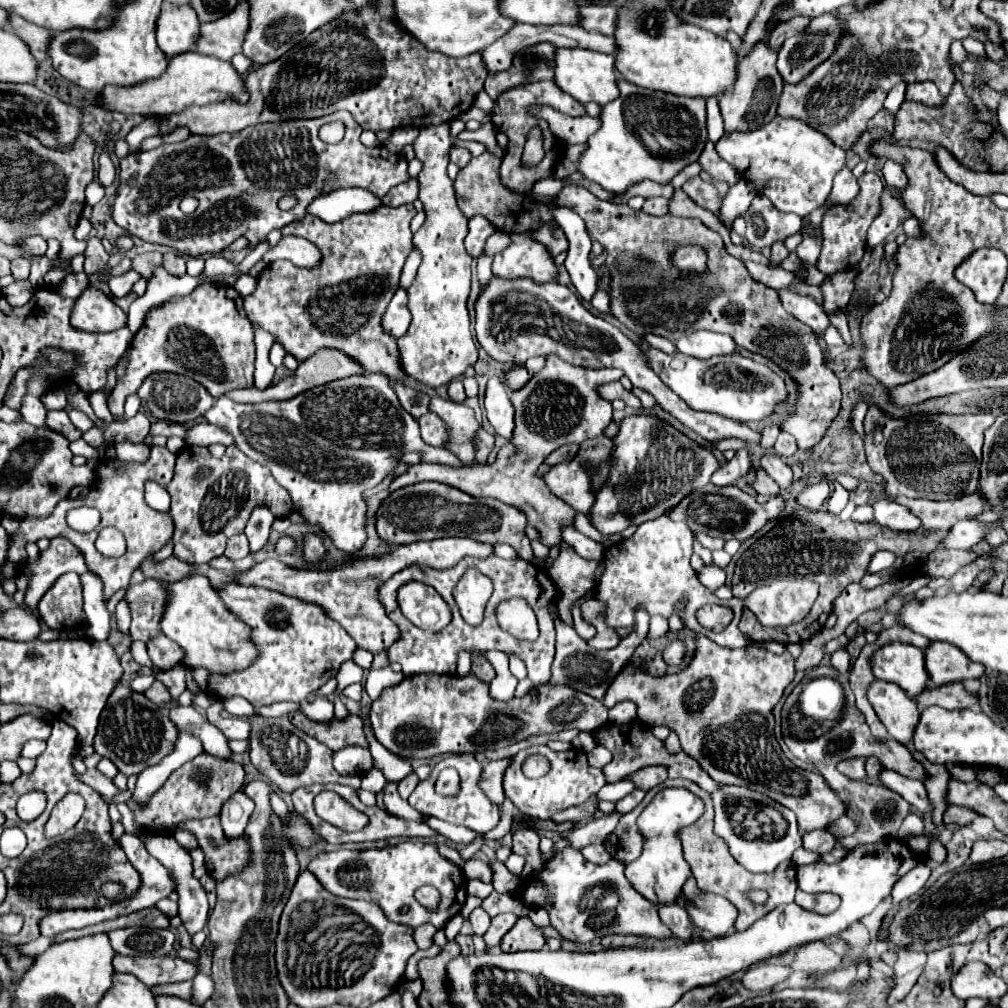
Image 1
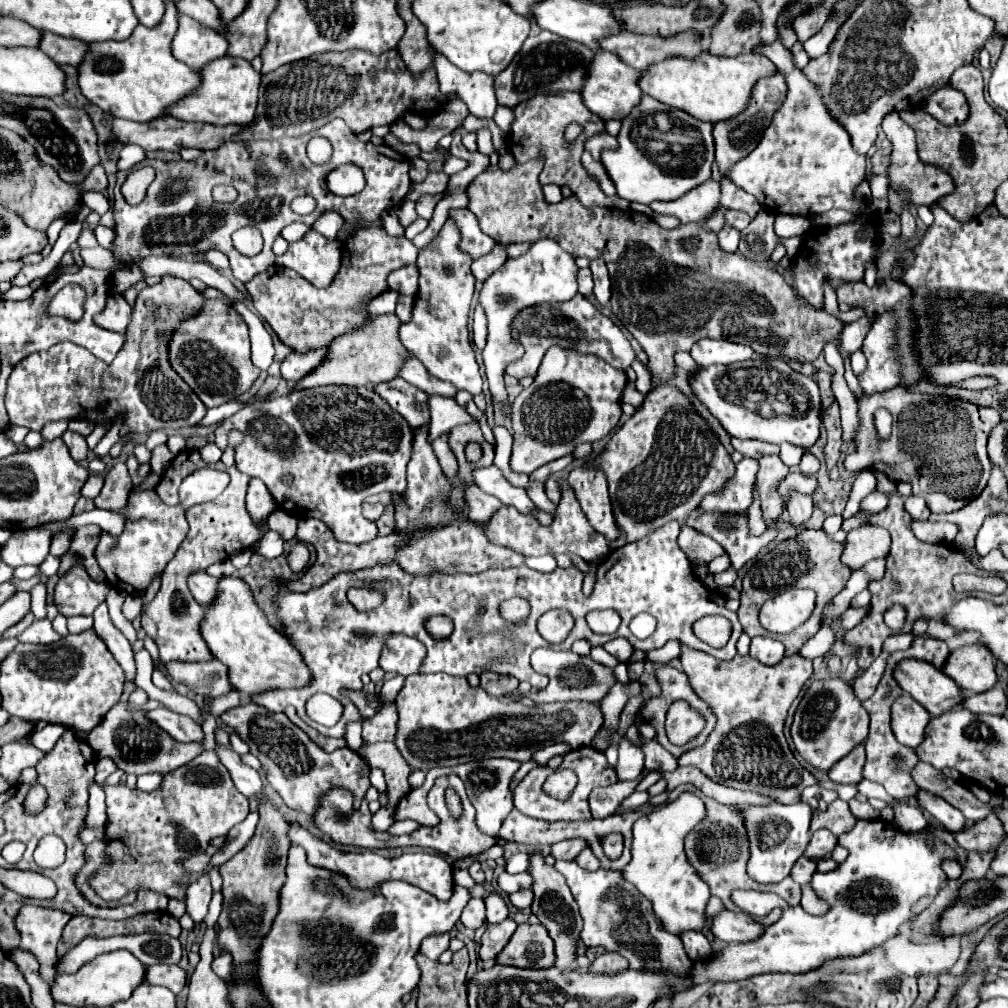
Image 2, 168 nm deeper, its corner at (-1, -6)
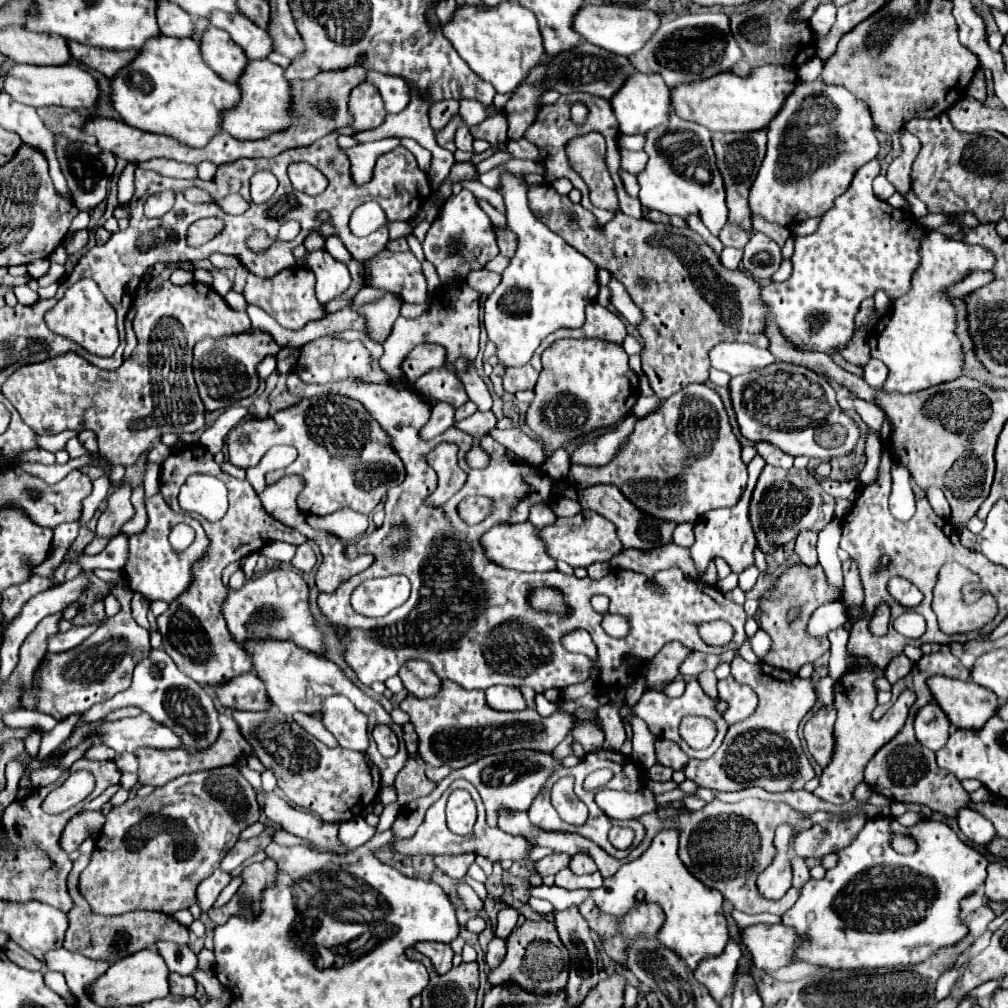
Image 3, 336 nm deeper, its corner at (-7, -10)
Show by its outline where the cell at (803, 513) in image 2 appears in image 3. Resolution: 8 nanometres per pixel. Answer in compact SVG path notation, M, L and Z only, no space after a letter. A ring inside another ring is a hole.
M800 532L800 536L796 538L796 554L800 558L800 564L804 566L818 566L818 558L816 558L816 532Z

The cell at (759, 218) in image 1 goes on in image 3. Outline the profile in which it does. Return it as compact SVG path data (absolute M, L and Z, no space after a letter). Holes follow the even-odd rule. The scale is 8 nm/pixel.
M756 232L744 248L744 270L756 280L770 278L778 270L780 262L780 246L762 232Z

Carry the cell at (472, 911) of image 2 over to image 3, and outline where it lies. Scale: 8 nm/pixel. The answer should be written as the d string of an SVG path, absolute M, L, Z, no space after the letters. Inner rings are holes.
M460 882L458 884L458 894L460 894L460 900L464 902L464 906L466 906L466 910L470 910L470 912L478 912L478 910L482 910L482 906L484 906L484 902L478 898L478 894L466 884L466 882Z

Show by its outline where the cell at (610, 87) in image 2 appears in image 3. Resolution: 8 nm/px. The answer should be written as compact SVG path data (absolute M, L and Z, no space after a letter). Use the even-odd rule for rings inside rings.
M638 72L638 76L630 76L626 84L610 98L610 102L622 134L648 134L656 126L666 126L670 120L670 112L674 112L674 106L670 104L670 88L658 74Z

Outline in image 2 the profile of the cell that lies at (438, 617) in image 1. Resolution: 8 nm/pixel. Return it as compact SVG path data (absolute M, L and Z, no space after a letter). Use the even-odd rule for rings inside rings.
M430 616L430 620L424 622L424 626L434 638L446 638L454 632L454 624L448 616Z

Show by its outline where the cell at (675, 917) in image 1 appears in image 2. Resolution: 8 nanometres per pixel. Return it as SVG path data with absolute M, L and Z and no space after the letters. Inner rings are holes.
M682 932L680 940L682 940L684 950L686 950L686 954L692 962L694 960L704 960L712 954L710 942L706 940L706 936L702 932Z

